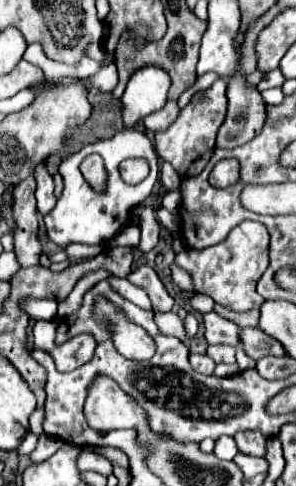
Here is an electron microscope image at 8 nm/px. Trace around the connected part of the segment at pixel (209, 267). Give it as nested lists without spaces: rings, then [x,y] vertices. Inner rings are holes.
[[[244,221],[230,231],[230,235],[204,251],[180,251],[176,255],[176,263],[192,275],[194,289],[214,299],[234,311],[258,309],[262,305],[262,297],[256,293],[256,283],[268,267],[268,229],[262,223]]]

